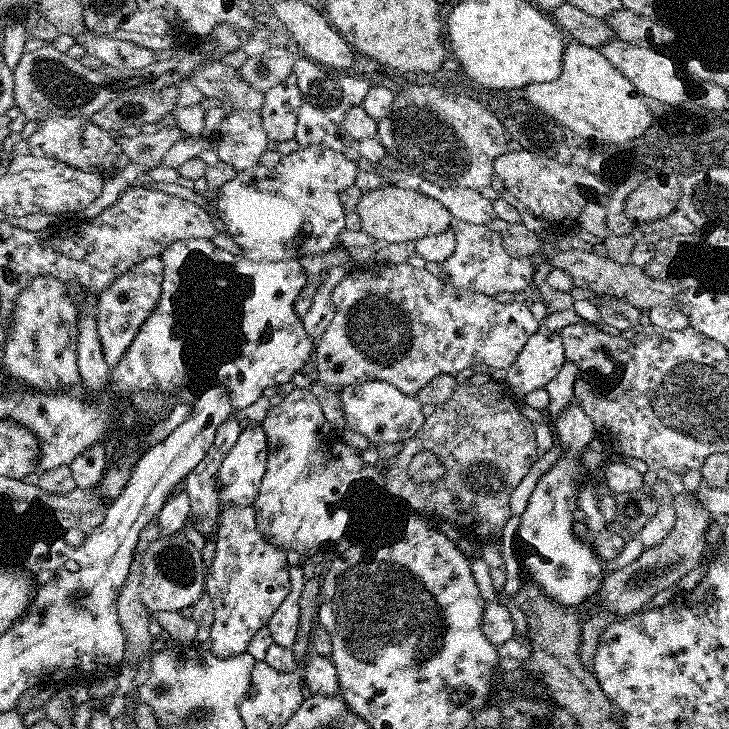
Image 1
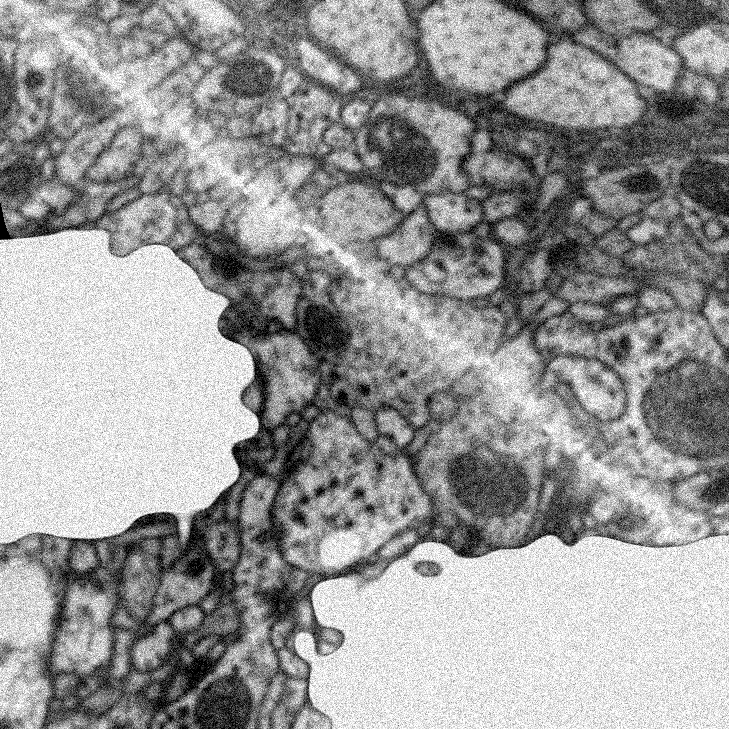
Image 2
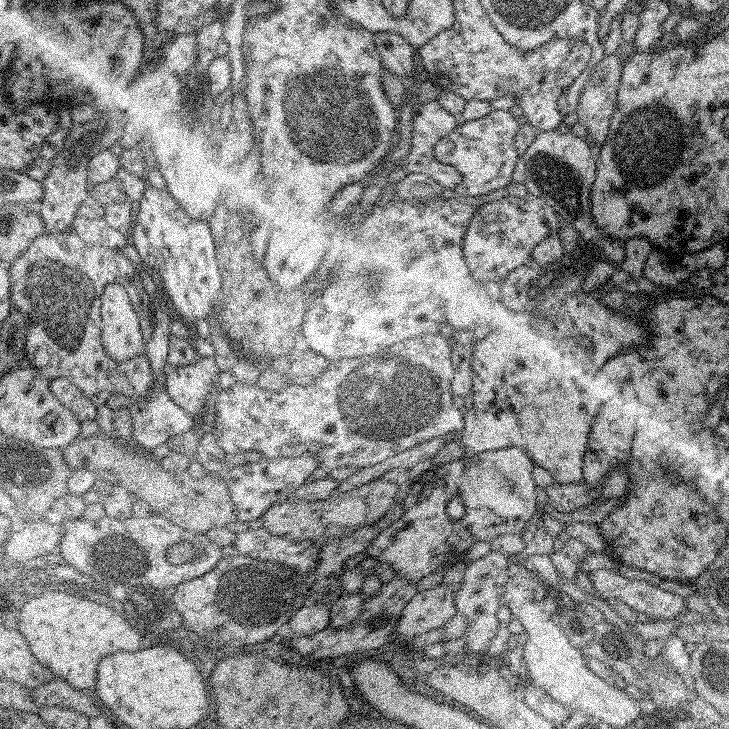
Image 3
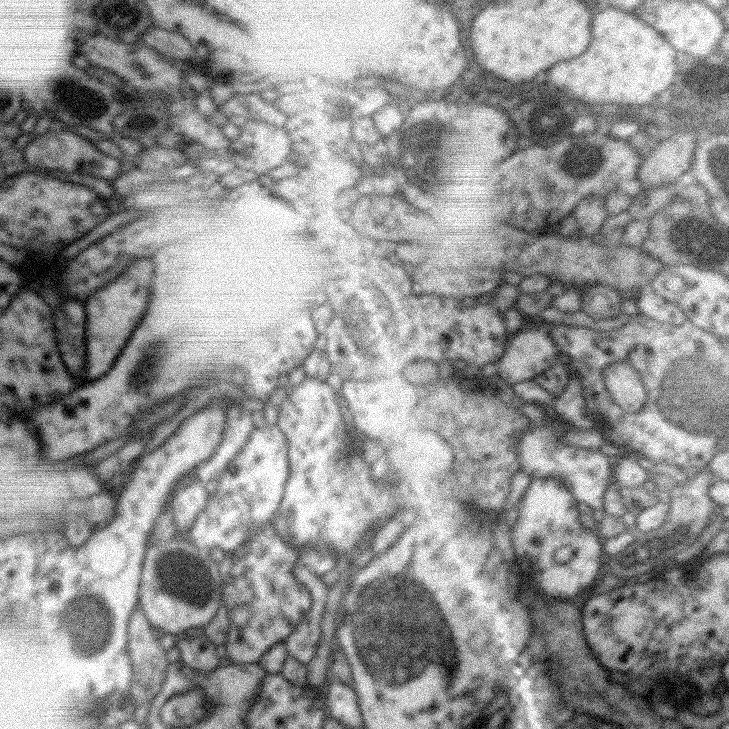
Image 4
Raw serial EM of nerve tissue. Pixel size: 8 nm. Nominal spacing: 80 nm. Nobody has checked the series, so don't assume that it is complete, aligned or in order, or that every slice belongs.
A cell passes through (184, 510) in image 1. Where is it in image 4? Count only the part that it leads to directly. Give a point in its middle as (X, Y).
(187, 505)

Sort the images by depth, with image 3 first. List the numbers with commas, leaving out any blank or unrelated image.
3, 4, 1, 2

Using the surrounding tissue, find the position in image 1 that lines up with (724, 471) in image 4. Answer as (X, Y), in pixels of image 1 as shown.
(719, 473)

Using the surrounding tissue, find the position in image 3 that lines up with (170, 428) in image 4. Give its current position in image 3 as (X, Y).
(561, 301)

